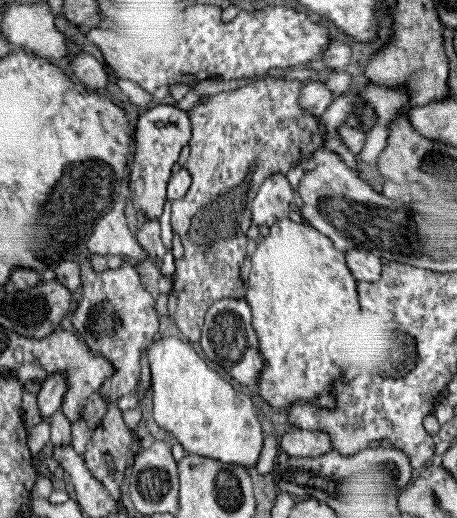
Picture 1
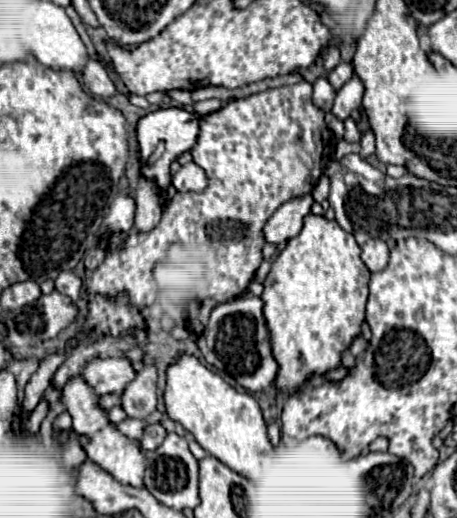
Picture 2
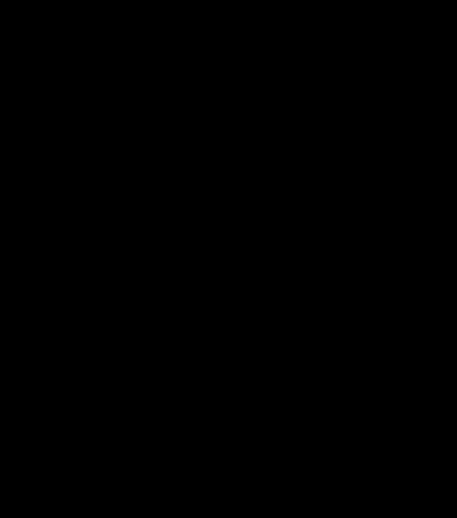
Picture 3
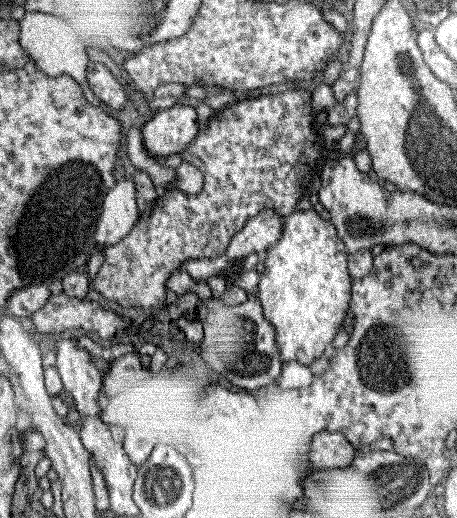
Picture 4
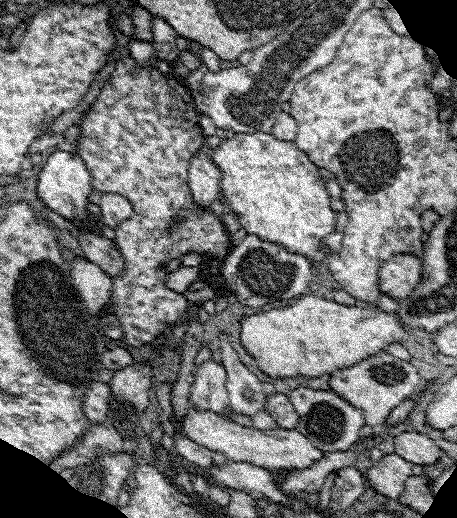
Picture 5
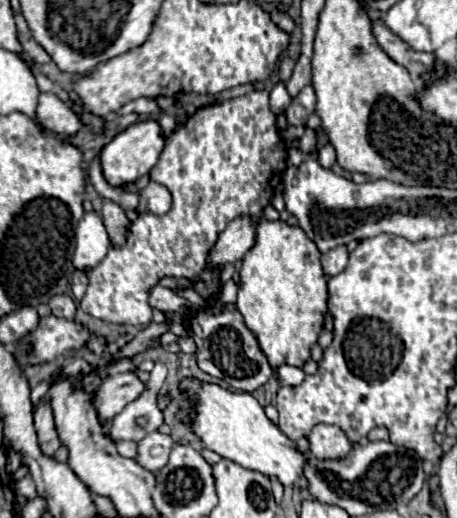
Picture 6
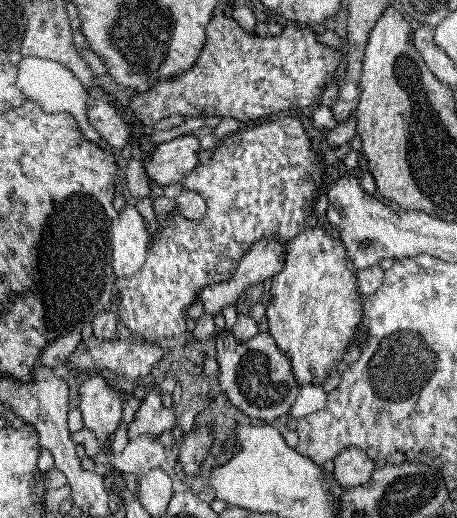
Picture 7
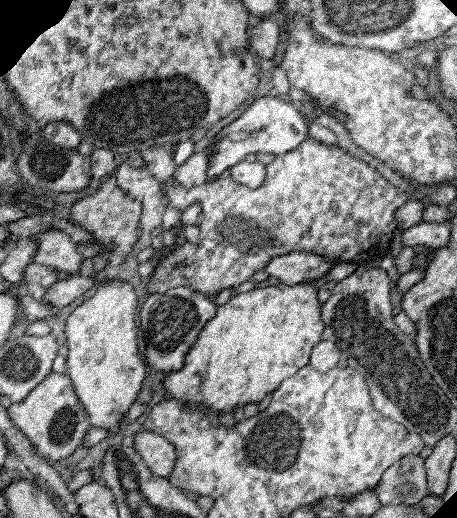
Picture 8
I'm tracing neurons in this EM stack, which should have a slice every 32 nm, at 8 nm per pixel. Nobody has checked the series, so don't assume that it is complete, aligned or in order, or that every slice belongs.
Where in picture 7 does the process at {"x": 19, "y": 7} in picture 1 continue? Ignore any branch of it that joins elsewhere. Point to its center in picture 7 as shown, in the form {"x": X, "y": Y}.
{"x": 51, "y": 84}

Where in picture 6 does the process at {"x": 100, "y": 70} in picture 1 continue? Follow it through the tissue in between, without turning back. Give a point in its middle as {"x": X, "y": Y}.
{"x": 53, "y": 113}

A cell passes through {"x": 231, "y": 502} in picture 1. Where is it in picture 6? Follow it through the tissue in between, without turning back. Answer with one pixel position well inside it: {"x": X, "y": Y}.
{"x": 242, "y": 498}

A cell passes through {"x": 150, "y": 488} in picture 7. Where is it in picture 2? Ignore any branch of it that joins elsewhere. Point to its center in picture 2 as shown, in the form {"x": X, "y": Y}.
{"x": 154, "y": 437}

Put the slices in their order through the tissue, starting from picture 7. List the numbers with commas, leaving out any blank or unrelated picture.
7, 4, 6, 5, 2, 8, 1

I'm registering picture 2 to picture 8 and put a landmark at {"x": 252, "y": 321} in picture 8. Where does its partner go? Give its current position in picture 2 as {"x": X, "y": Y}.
{"x": 298, "y": 281}

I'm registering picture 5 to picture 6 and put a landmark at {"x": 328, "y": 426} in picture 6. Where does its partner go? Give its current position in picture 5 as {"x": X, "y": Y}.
{"x": 391, "y": 259}

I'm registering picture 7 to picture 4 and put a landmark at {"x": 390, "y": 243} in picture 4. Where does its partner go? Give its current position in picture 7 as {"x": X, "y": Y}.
{"x": 402, "y": 256}

